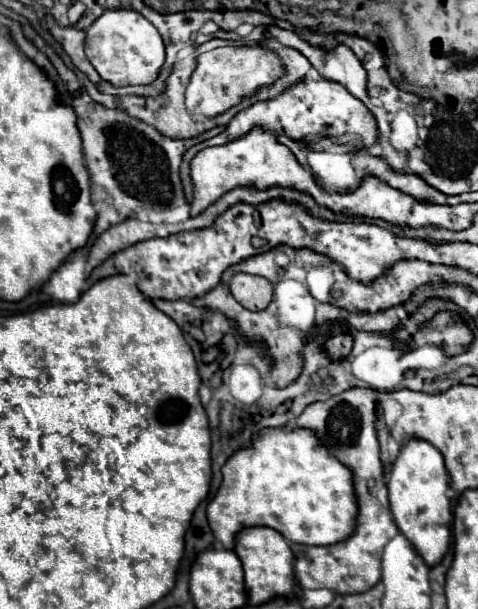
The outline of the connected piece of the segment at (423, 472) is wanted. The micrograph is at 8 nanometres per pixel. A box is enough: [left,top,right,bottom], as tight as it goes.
[388,438,452,568]

